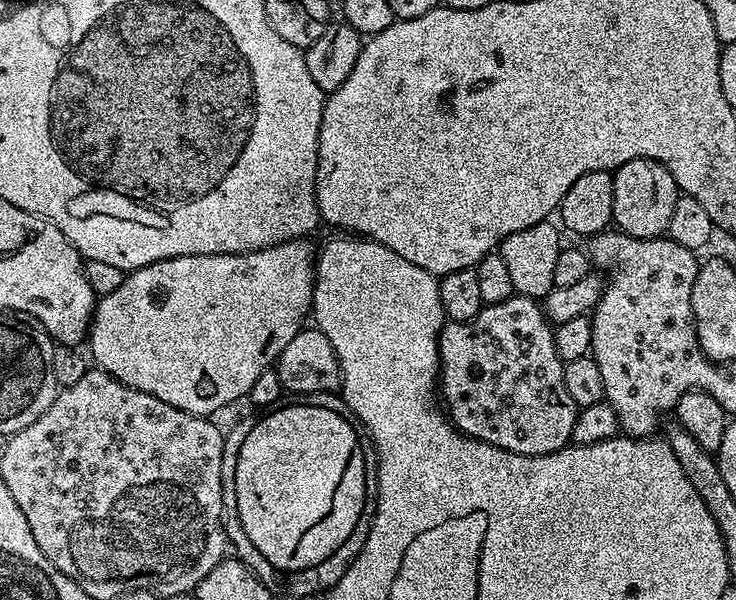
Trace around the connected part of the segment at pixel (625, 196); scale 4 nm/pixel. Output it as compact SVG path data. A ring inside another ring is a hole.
M645 156L631 160L615 169L614 182L614 210L612 224L619 231L643 240L655 240L663 237L670 226L670 214L674 214L674 202L678 189L670 170L657 160L647 160Z

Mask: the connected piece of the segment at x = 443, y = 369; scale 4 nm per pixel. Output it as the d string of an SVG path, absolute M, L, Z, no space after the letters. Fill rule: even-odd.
M514 294L497 304L484 304L477 316L470 321L454 321L445 323L440 332L440 375L438 377L438 392L442 397L443 407L446 415L459 432L473 436L476 440L486 442L490 446L498 446L502 450L510 450L514 454L523 456L541 456L557 452L560 448L569 447L576 413L578 411L574 398L566 391L564 381L565 361L561 360L558 350L554 346L554 328L550 323L540 300L532 300L528 296Z

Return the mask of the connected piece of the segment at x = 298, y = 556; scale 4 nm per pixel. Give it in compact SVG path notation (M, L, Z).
M310 392L297 395L295 398L285 399L283 402L267 409L257 420L252 420L240 436L236 444L236 461L230 464L230 491L226 499L236 503L236 518L240 522L241 532L244 532L250 544L256 548L261 559L268 563L272 573L278 576L281 582L286 582L292 576L304 572L312 572L318 566L334 556L338 550L338 542L350 532L356 516L360 514L360 502L362 502L362 476L368 476L374 471L374 449L368 438L367 432L360 424L360 419L346 406L346 402L339 395L331 392Z

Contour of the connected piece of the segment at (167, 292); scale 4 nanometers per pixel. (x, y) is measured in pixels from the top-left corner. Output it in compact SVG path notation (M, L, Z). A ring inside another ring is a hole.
M308 238L287 240L262 250L239 252L238 254L202 254L201 256L179 256L169 260L159 260L145 268L133 268L127 273L118 286L118 290L110 290L110 294L99 297L92 318L90 344L92 340L92 356L96 359L95 367L106 371L118 382L130 386L134 390L142 390L146 394L154 394L154 398L162 398L170 406L178 406L178 410L186 410L195 416L211 417L212 412L232 404L235 400L243 401L248 395L250 386L254 386L258 374L273 367L280 359L282 350L290 346L290 338L305 327L312 310L312 288L316 284L317 249L312 249L313 241Z

